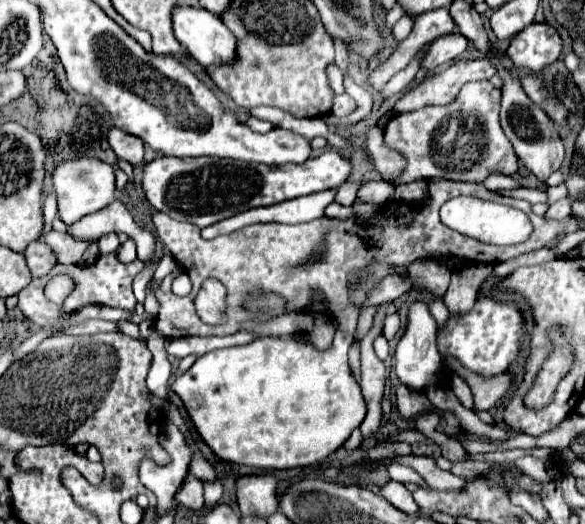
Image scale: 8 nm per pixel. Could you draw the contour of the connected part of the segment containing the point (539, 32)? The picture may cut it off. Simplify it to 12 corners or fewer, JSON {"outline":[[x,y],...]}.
{"outline":[[530,23],[506,53],[518,69],[538,73],[560,57],[552,25]]}

